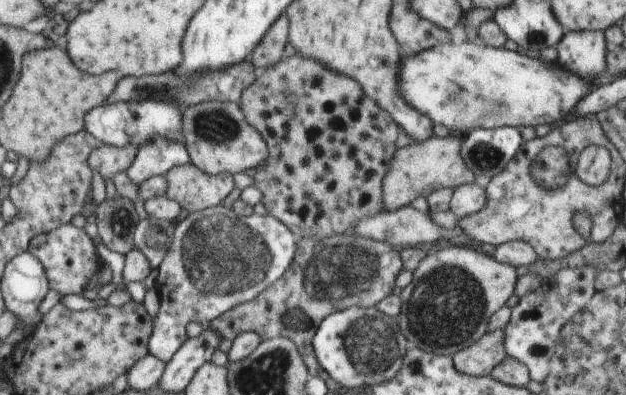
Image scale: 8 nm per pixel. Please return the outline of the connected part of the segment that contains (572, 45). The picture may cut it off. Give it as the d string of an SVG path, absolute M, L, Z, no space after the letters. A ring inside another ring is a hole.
M568 31L556 45L557 63L578 76L595 79L605 69L605 31Z

